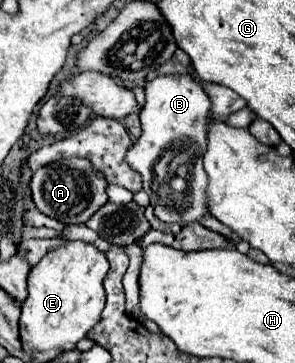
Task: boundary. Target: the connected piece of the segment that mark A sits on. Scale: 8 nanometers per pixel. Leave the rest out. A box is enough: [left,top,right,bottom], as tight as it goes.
[29,158,107,224]

